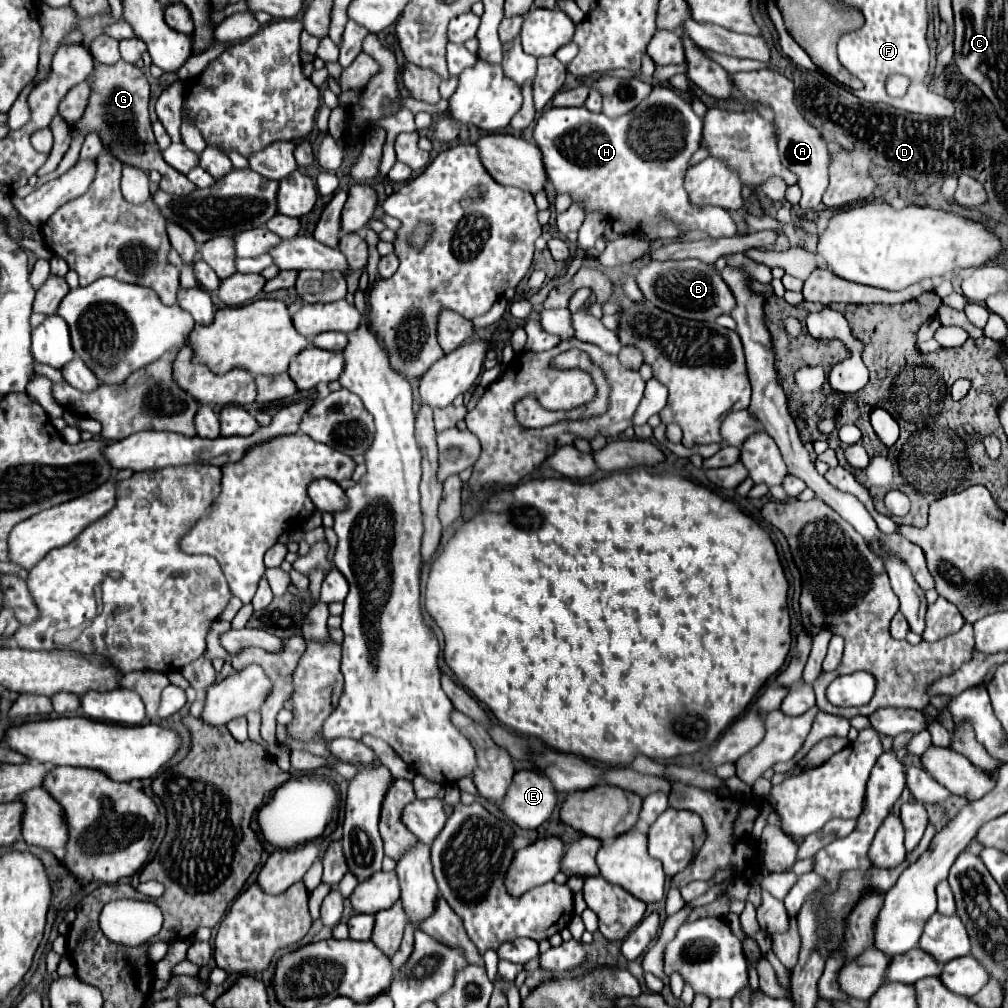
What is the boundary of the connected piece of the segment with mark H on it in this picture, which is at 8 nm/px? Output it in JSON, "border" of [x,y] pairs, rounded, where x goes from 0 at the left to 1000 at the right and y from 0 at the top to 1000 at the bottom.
{"border":[[[649,84],[649,88],[645,90],[645,94],[635,100],[635,104],[631,104],[629,110],[623,110],[615,116],[599,116],[599,112],[587,112],[583,110],[581,106],[546,106],[542,108],[532,126],[530,126],[530,138],[532,138],[532,144],[536,146],[538,150],[538,158],[540,158],[540,166],[542,166],[542,174],[552,189],[552,193],[558,193],[558,191],[563,191],[567,195],[569,201],[575,201],[579,205],[579,211],[597,211],[601,217],[605,219],[615,219],[619,221],[627,231],[631,229],[637,229],[641,223],[653,223],[659,217],[665,217],[669,219],[669,223],[677,229],[677,231],[683,231],[683,229],[700,229],[704,235],[720,235],[720,233],[730,233],[730,223],[726,219],[726,215],[722,213],[722,209],[714,207],[714,205],[708,205],[708,203],[687,203],[681,188],[679,188],[679,178],[681,178],[681,170],[683,170],[683,162],[687,158],[687,154],[692,150],[694,146],[694,138],[696,138],[696,118],[687,110],[687,104],[683,98],[679,98],[671,88],[667,88],[665,84]]]}

